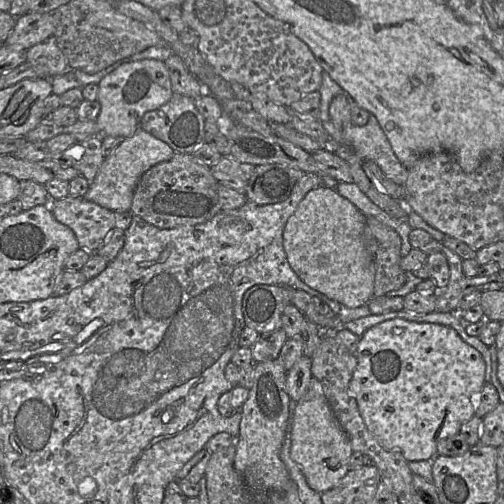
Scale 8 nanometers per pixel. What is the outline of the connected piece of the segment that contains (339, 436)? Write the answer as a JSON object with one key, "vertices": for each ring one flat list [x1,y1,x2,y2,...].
{"vertices":[[312,377,307,392,296,405,291,432,292,460,301,469,309,487,321,494,336,486,347,474,353,452,348,435,330,408,322,384]]}

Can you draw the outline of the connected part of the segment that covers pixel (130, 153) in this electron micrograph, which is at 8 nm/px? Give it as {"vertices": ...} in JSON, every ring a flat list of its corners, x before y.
{"vertices":[[140,127,132,136,123,138,111,155,105,158,84,198,114,212,130,211,142,175,152,166,171,159,174,153,168,144]]}

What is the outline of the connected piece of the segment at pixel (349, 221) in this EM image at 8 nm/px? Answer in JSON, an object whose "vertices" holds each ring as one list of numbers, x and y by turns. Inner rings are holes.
{"vertices":[[320,185,305,195,285,224,283,247,292,270,309,287,349,308,367,305,373,297,375,269,367,247,366,215,335,189]]}

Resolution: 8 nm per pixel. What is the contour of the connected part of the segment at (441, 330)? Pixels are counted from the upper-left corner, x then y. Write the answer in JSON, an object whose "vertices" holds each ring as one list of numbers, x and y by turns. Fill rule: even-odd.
{"vertices":[[393,318,383,321,368,329,361,337,356,351,357,366,350,382,350,390,357,401,358,409,368,431,379,444,390,451,397,451,408,461,429,460,437,455,437,444,440,440,459,434,463,423,475,415,476,401,480,395,485,381,486,364,481,353,467,344,452,328,442,324,430,322,416,322,403,318]]}

